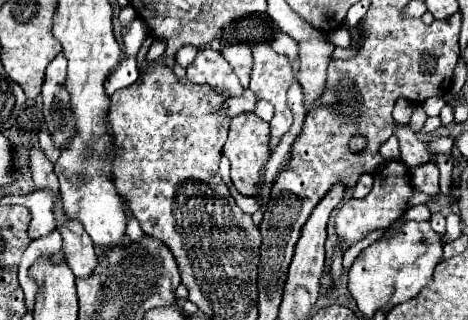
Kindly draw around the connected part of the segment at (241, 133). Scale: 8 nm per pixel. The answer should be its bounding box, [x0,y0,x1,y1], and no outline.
[224,113,270,195]

